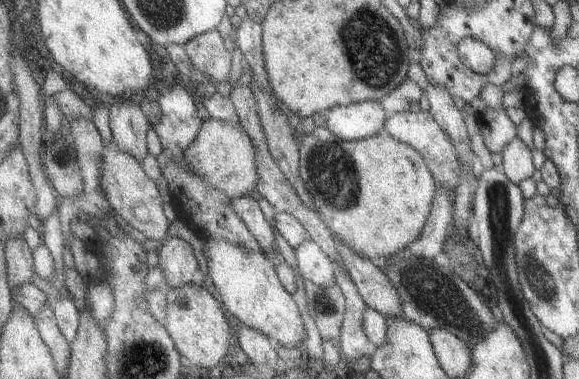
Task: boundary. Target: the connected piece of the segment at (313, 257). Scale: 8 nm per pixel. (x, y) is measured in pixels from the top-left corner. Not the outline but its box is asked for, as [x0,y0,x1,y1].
[294,239,335,288]

